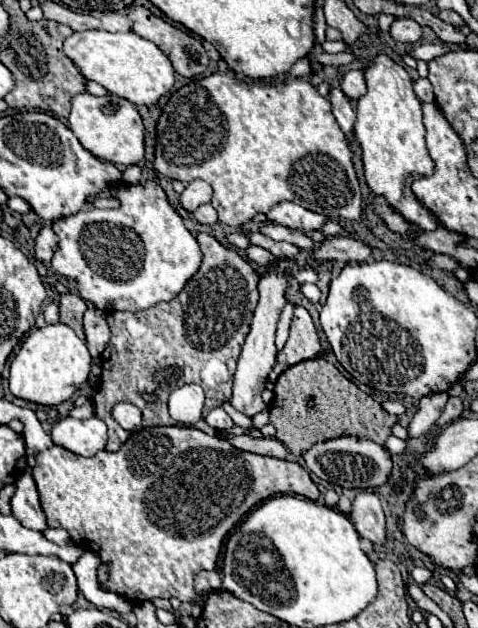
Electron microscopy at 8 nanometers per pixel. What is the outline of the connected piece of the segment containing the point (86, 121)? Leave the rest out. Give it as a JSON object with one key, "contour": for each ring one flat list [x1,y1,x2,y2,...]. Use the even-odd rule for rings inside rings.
{"contour":[[87,92,75,94,71,98,71,114,69,114,69,128,75,132,79,142,97,158,103,158,113,164,139,164,145,156,143,146,143,120,135,106,119,96,93,96]]}

